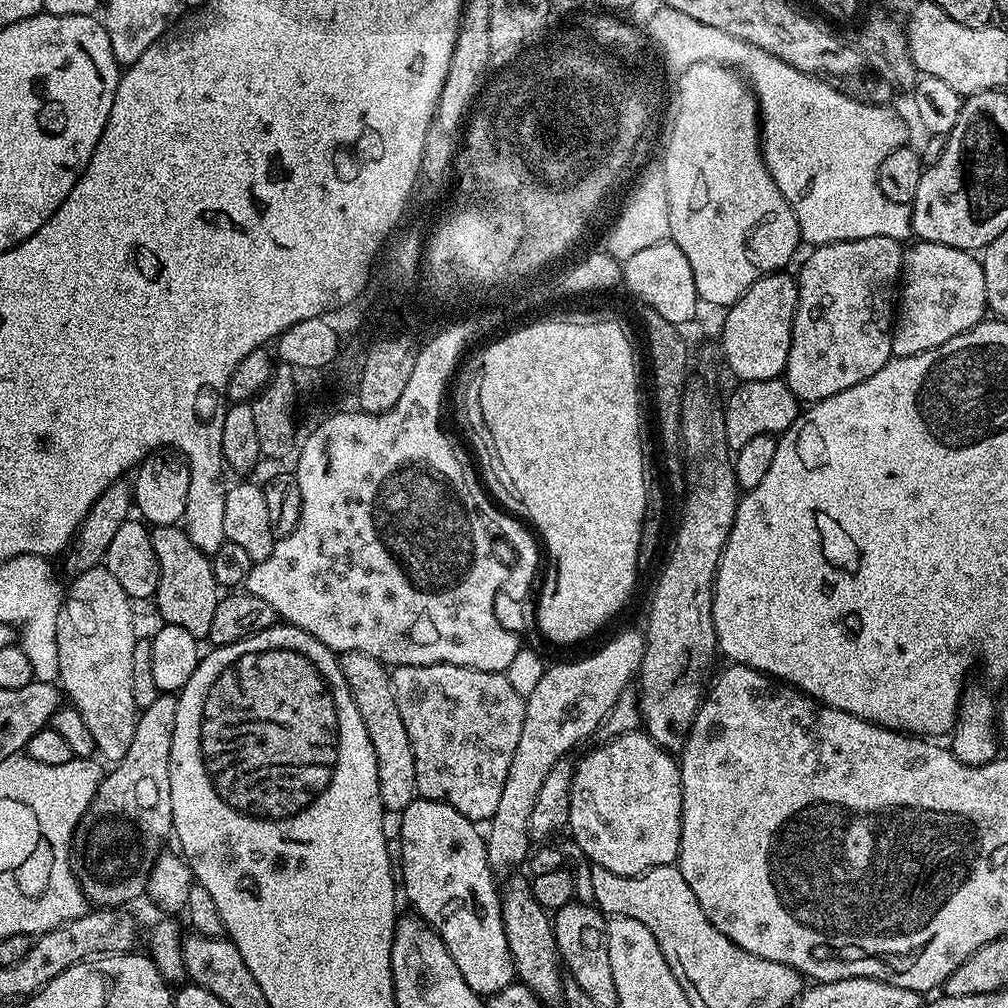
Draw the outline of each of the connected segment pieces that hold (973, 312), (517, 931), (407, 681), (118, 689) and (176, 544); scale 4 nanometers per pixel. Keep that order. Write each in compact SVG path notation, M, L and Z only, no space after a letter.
M917 241L902 254L904 279L891 336L893 357L933 349L980 323L987 313L983 263L973 254L940 243Z
M512 874L503 881L500 893L500 913L502 926L506 930L506 942L510 946L512 961L516 967L519 983L530 986L541 1005L559 1005L564 995L562 966L556 951L556 936L552 933L549 913L534 898L531 879L526 875Z
M397 664L391 669L394 702L398 706L398 714L402 718L402 726L406 726L406 734L410 738L410 746L414 750L414 770L416 771L416 791L425 800L437 800L443 804L454 806L458 814L473 822L491 821L494 810L498 810L498 802L502 798L502 786L506 786L506 774L510 774L510 758L514 758L514 750L518 750L518 738L522 738L522 722L524 721L525 697L518 694L503 672L483 672L477 668L454 666L453 664Z
M102 564L77 573L73 580L67 587L64 603L56 619L58 682L67 699L69 696L69 703L78 710L89 727L97 753L102 754L110 764L117 764L130 750L139 716L133 692L133 652L138 639L132 610L134 604L119 581L115 580L114 574Z
M162 524L151 529L154 554L160 563L158 590L154 605L160 611L160 620L165 624L182 626L198 641L207 641L210 622L214 622L214 610L222 599L222 589L214 578L209 553L198 550L194 542L175 524Z

